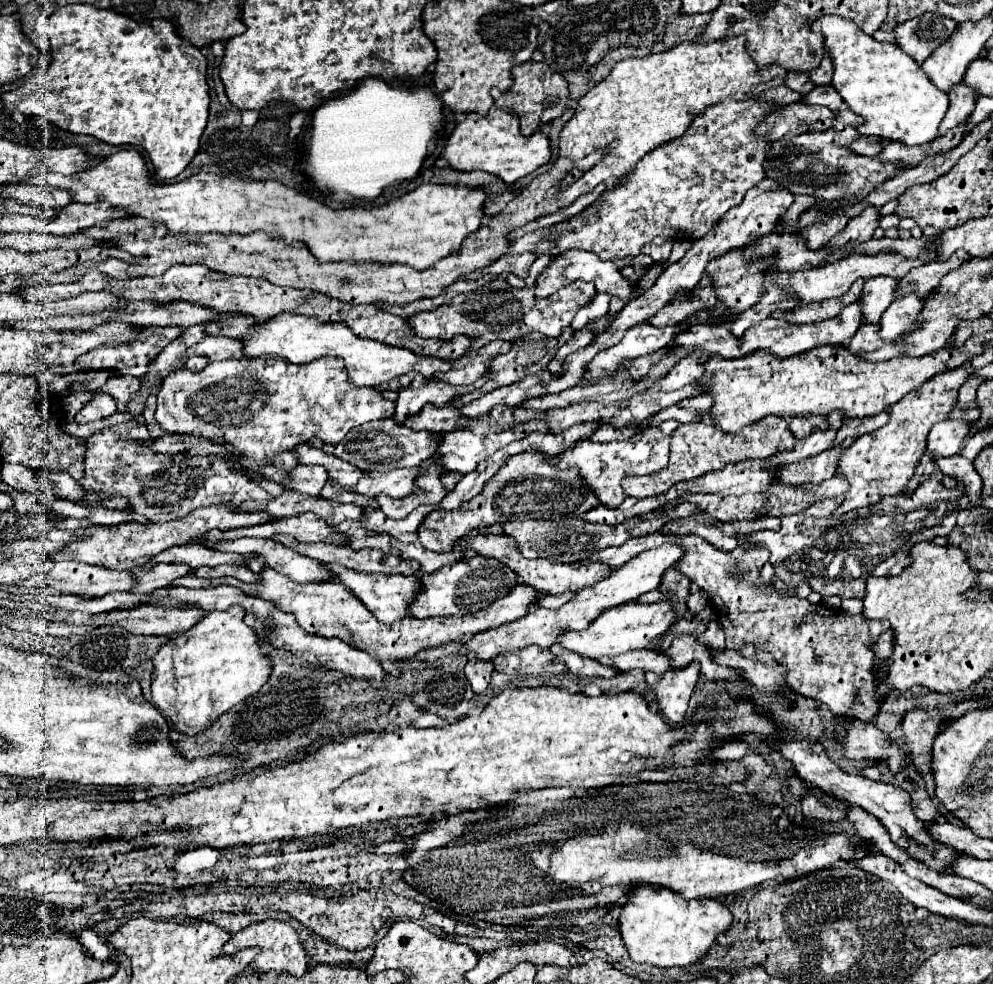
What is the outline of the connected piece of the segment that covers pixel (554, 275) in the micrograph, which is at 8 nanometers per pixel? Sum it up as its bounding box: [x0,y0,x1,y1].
[536,250,636,300]

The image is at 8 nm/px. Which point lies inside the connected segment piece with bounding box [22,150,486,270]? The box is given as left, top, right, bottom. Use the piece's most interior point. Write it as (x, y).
(418, 229)

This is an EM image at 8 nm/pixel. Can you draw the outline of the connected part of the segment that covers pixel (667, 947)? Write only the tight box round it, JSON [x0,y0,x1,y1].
[620,886,732,968]

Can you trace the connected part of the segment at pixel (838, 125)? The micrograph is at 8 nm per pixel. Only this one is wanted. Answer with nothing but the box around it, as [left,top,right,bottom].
[832,110,862,130]

